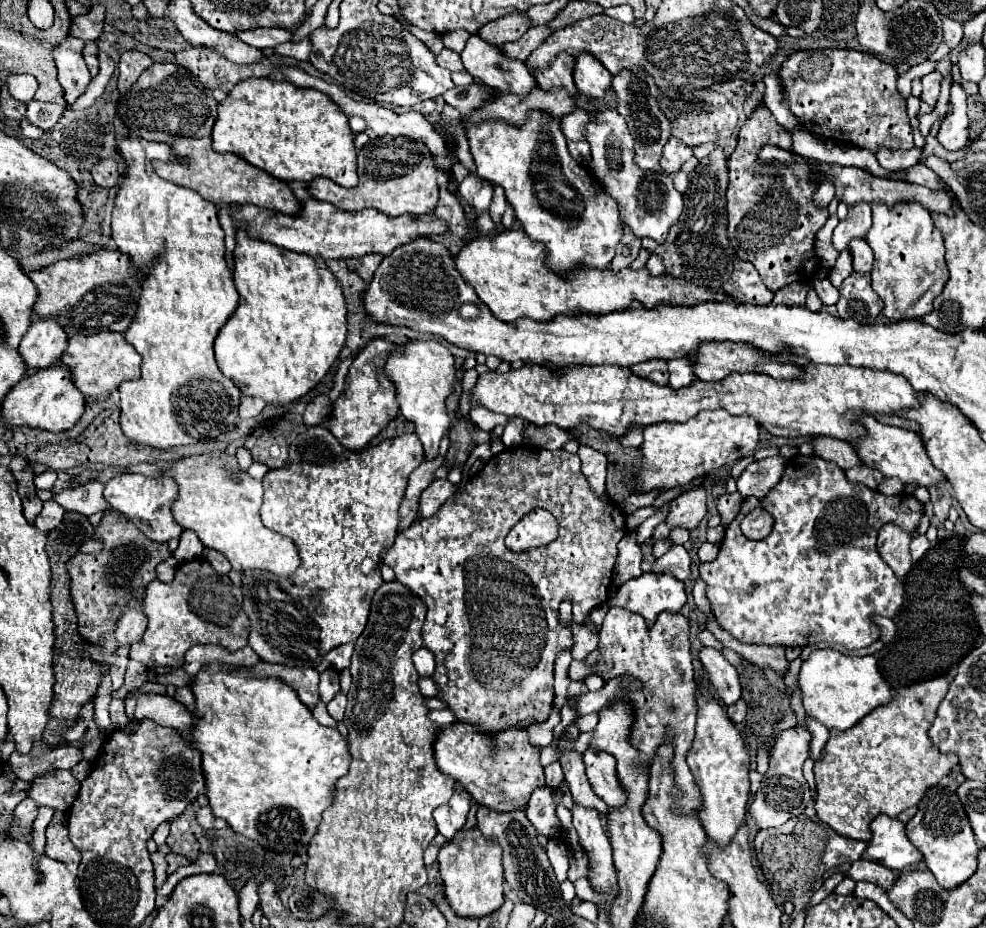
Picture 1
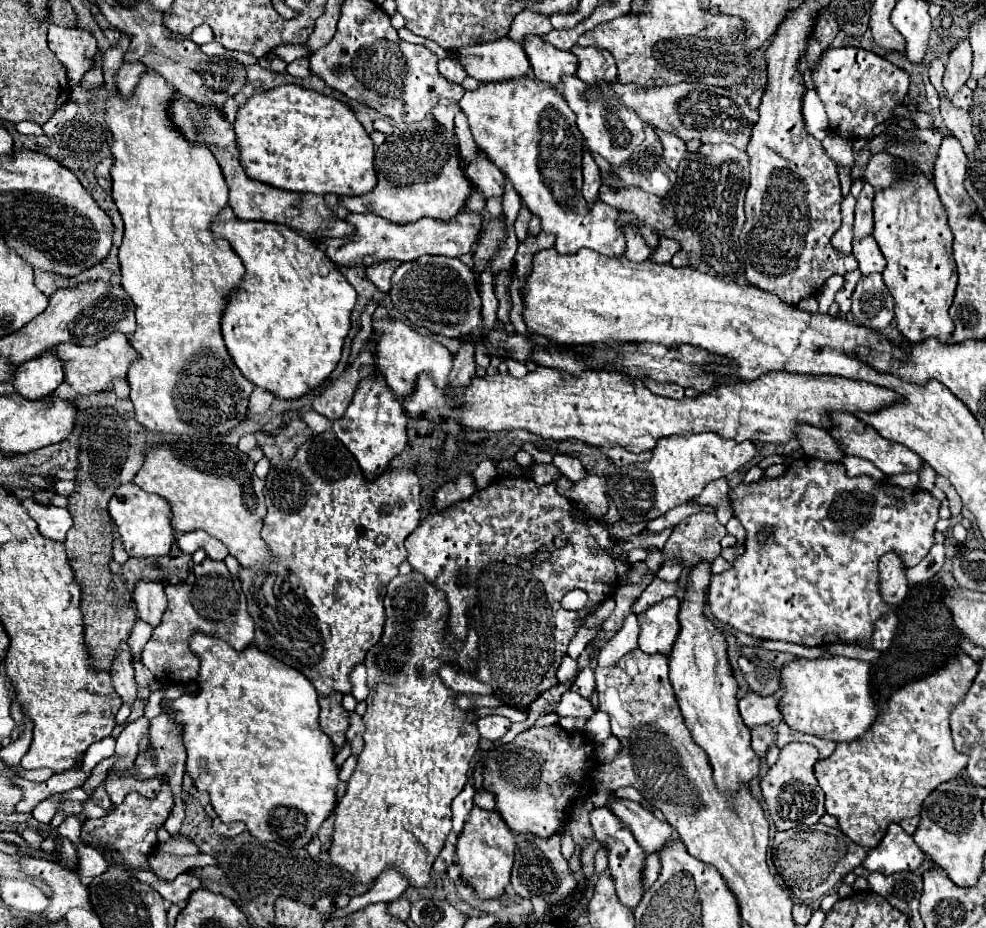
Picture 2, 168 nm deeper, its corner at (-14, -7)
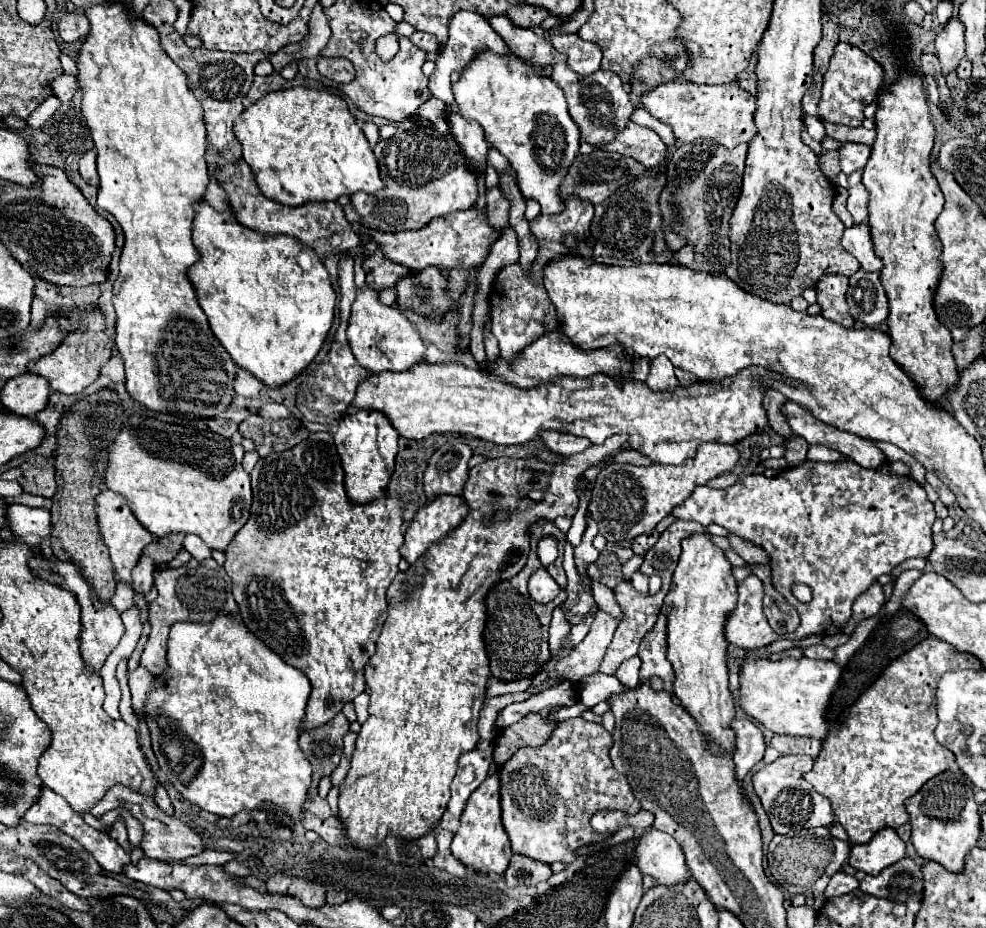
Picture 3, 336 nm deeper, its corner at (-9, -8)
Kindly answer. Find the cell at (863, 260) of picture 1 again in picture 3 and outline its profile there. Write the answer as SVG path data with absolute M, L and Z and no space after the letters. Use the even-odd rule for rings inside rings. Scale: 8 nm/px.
M867 224L847 228L841 238L841 244L849 254L853 254L859 260L863 270L879 272L883 268L883 262L873 252L873 240L871 240Z

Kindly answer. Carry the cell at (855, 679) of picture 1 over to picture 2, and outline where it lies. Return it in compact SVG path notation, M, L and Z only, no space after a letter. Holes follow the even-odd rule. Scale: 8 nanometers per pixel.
M846 657L794 659L780 669L784 695L778 701L782 721L800 733L828 741L854 741L876 719L878 707L870 695L870 665Z

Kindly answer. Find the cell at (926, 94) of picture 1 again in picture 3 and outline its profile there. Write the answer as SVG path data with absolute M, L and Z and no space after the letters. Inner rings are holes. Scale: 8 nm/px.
M953 18L935 38L935 50L943 68L943 76L957 70L961 58L965 56L965 40L963 40L963 24L959 18Z

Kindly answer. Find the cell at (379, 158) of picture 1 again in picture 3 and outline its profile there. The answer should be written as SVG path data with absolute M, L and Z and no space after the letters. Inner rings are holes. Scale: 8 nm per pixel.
M431 126L403 130L389 140L379 140L375 146L375 158L385 188L375 194L351 196L355 212L375 230L417 230L433 218L467 210L477 200L477 174L467 168L465 156L451 132L435 134Z

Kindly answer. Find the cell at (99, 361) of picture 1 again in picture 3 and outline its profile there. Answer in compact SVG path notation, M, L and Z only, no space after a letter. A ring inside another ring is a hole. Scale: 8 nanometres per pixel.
M73 332L65 342L53 350L51 354L41 356L35 362L29 362L29 372L41 374L51 382L51 388L61 394L79 394L85 390L89 384L93 384L99 378L101 366L113 356L113 346L111 338L105 332Z

